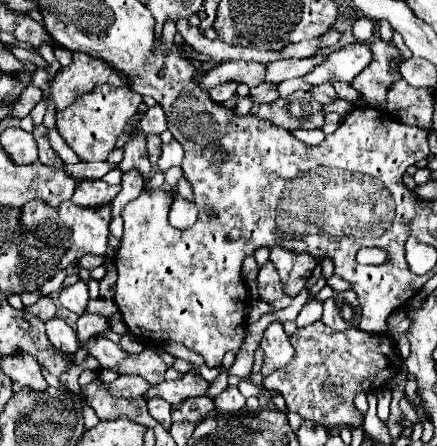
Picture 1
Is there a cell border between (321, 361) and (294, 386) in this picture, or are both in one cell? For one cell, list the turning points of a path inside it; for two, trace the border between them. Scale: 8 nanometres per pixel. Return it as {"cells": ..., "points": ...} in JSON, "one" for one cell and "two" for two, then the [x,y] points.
{"cells":"one","points":[[301,364]]}

